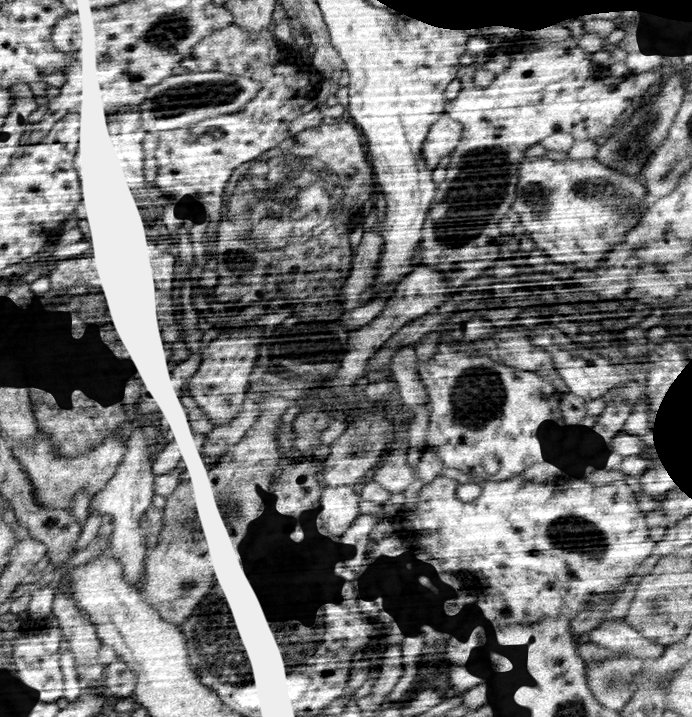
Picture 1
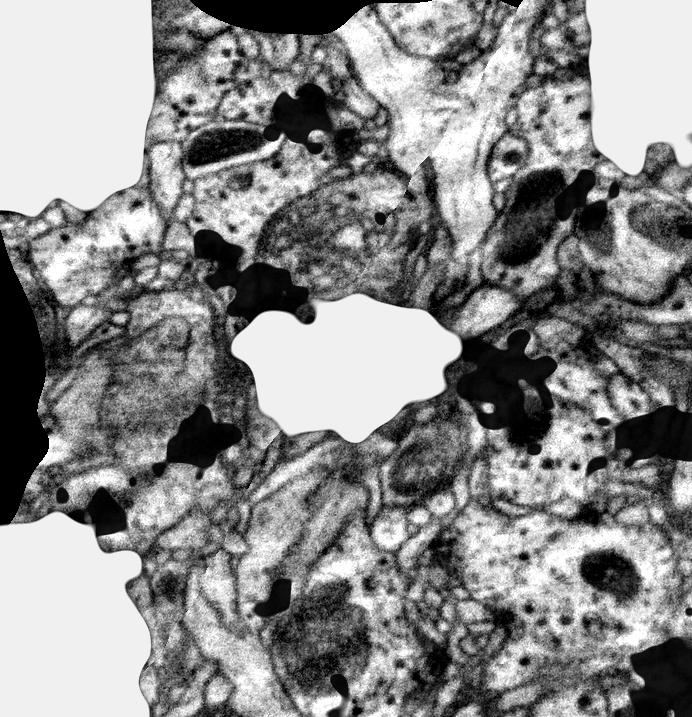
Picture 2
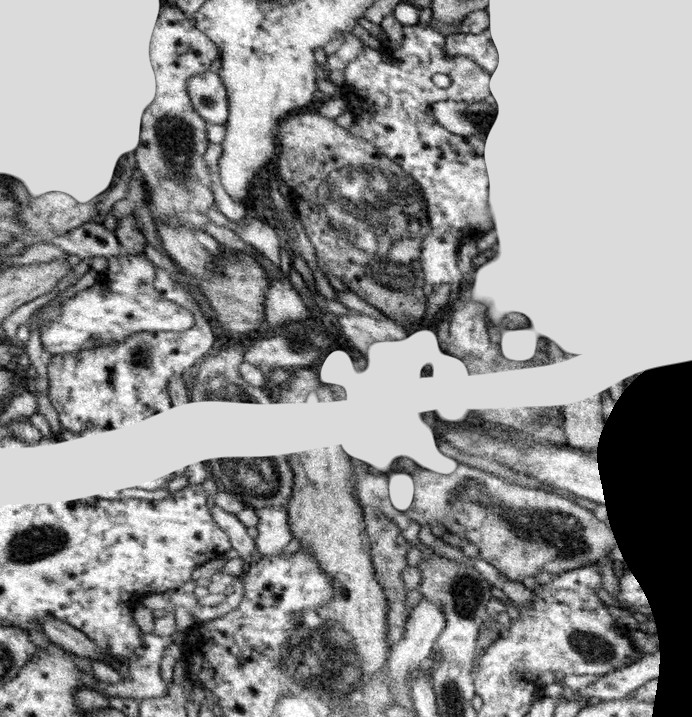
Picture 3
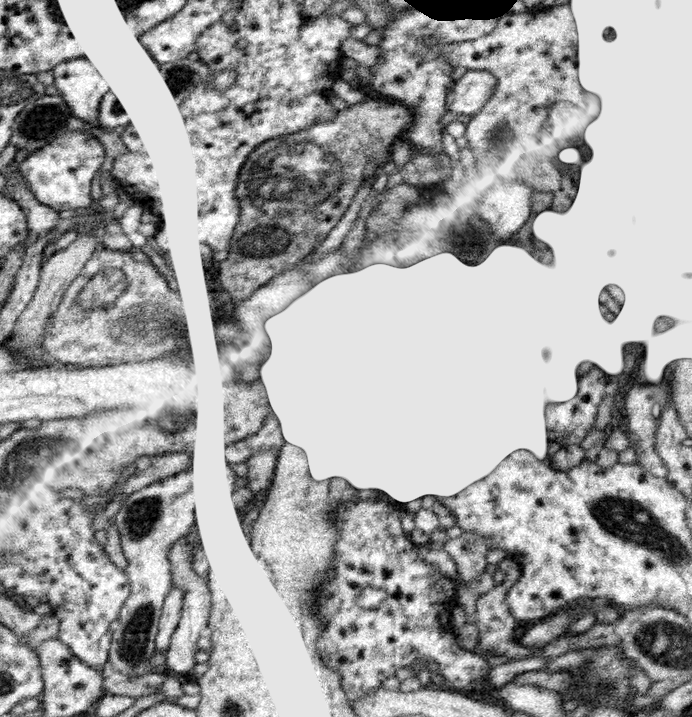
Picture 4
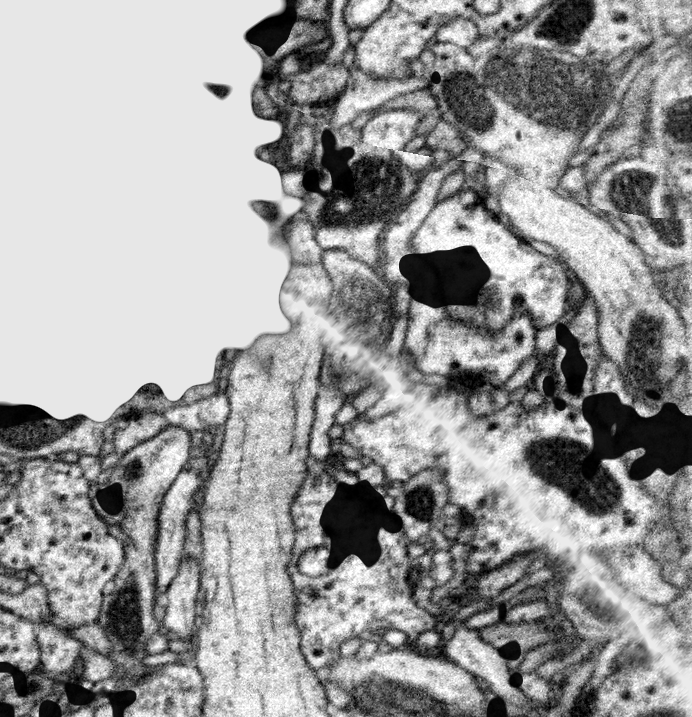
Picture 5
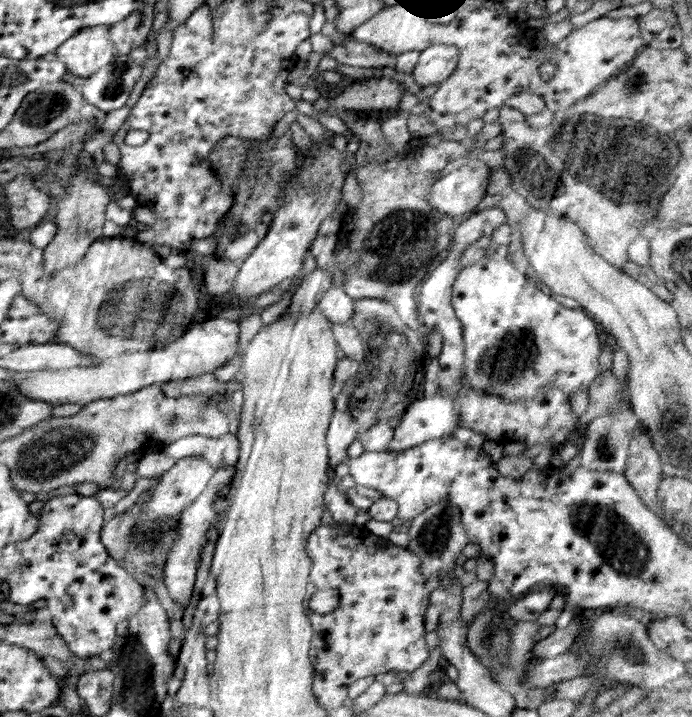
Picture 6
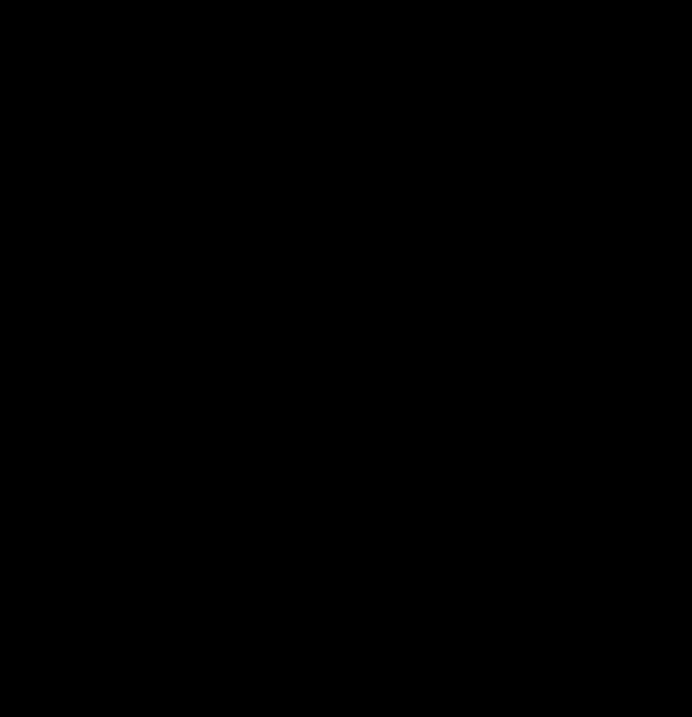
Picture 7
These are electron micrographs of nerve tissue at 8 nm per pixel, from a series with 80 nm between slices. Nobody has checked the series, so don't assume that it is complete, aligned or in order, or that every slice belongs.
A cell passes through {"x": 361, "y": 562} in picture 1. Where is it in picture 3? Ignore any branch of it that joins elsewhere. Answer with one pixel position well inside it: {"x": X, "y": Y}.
{"x": 237, "y": 533}

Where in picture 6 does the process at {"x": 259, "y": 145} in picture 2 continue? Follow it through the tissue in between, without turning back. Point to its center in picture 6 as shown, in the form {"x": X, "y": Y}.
{"x": 109, "y": 90}

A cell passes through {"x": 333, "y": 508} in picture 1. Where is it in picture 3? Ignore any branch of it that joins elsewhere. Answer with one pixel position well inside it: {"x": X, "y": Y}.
{"x": 273, "y": 532}

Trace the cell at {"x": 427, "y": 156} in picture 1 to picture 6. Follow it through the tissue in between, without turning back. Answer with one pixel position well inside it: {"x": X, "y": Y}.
{"x": 436, "y": 65}

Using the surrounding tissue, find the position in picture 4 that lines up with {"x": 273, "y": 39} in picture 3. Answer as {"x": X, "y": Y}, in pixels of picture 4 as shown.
{"x": 411, "y": 35}

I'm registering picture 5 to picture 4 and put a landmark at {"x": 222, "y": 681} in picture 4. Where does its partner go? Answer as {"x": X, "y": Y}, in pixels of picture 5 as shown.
{"x": 219, "y": 637}

